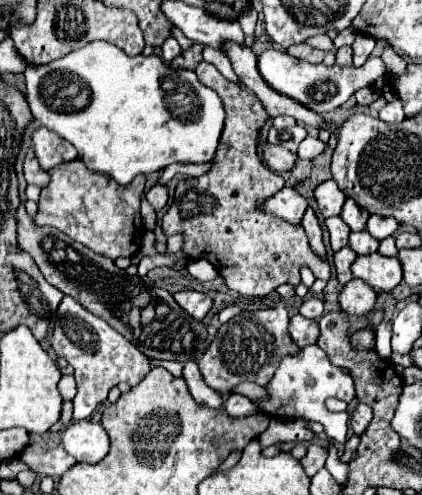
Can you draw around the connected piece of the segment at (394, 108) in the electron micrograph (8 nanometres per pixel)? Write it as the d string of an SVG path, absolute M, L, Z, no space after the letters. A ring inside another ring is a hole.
M394 100L394 102L388 102L382 110L380 110L380 114L378 114L378 118L382 120L382 122L388 122L388 124L394 124L394 122L402 122L406 116L404 116L404 104L400 102L400 100Z

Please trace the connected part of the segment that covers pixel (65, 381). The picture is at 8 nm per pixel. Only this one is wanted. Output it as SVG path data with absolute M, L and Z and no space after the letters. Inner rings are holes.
M62 376L58 382L58 392L60 392L62 400L74 400L74 396L76 396L74 376Z

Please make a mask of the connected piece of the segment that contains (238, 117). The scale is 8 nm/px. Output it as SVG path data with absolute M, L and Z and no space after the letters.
M200 62L196 68L196 76L204 86L212 88L222 98L222 104L226 110L226 120L224 120L222 136L220 136L220 144L216 148L216 156L210 162L212 168L206 174L202 174L198 178L186 178L176 186L174 204L168 208L168 212L162 218L162 230L168 236L176 234L176 232L184 232L186 240L184 240L182 250L192 260L206 258L226 280L226 286L242 296L266 296L272 290L276 290L280 284L298 286L302 266L308 266L316 278L330 280L328 260L324 260L312 252L312 248L308 244L308 236L302 226L288 224L272 214L258 214L258 210L254 208L254 202L266 200L268 196L274 196L278 190L284 188L284 178L280 174L276 174L274 170L270 170L256 152L256 132L264 126L264 122L268 118L262 102L254 94L244 90L242 86L226 80L216 70L214 64Z

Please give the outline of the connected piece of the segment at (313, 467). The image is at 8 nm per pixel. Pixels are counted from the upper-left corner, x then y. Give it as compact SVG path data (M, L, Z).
M320 444L308 446L306 455L300 460L300 463L309 478L312 478L324 466L326 456L328 456L328 452L324 450L324 446L320 446Z

